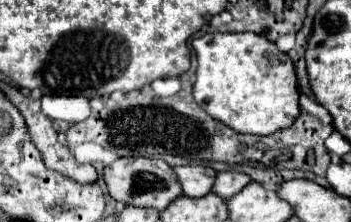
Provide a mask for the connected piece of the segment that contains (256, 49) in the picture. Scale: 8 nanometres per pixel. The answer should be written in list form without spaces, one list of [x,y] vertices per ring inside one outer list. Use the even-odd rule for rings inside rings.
[[[207,33],[193,39],[193,49],[199,59],[197,81],[193,87],[193,97],[211,117],[223,121],[239,133],[271,135],[279,129],[287,129],[299,117],[299,87],[295,63],[291,57],[277,49],[273,41],[257,33]]]

